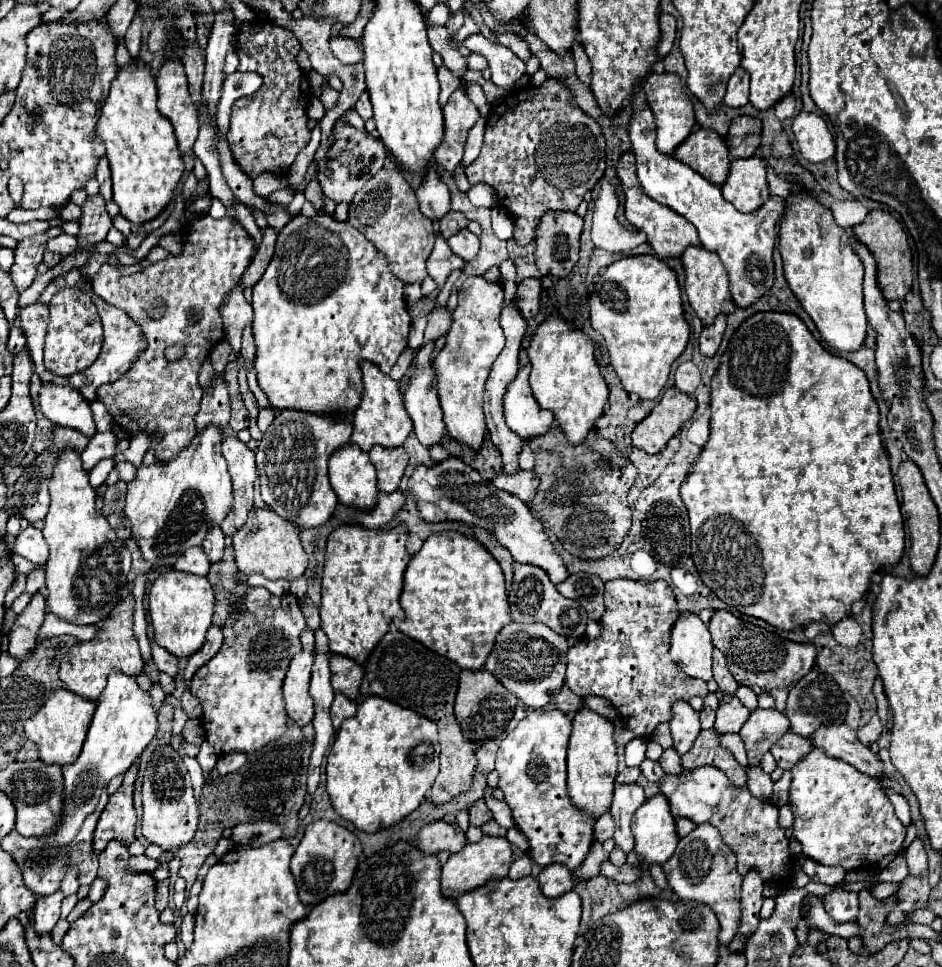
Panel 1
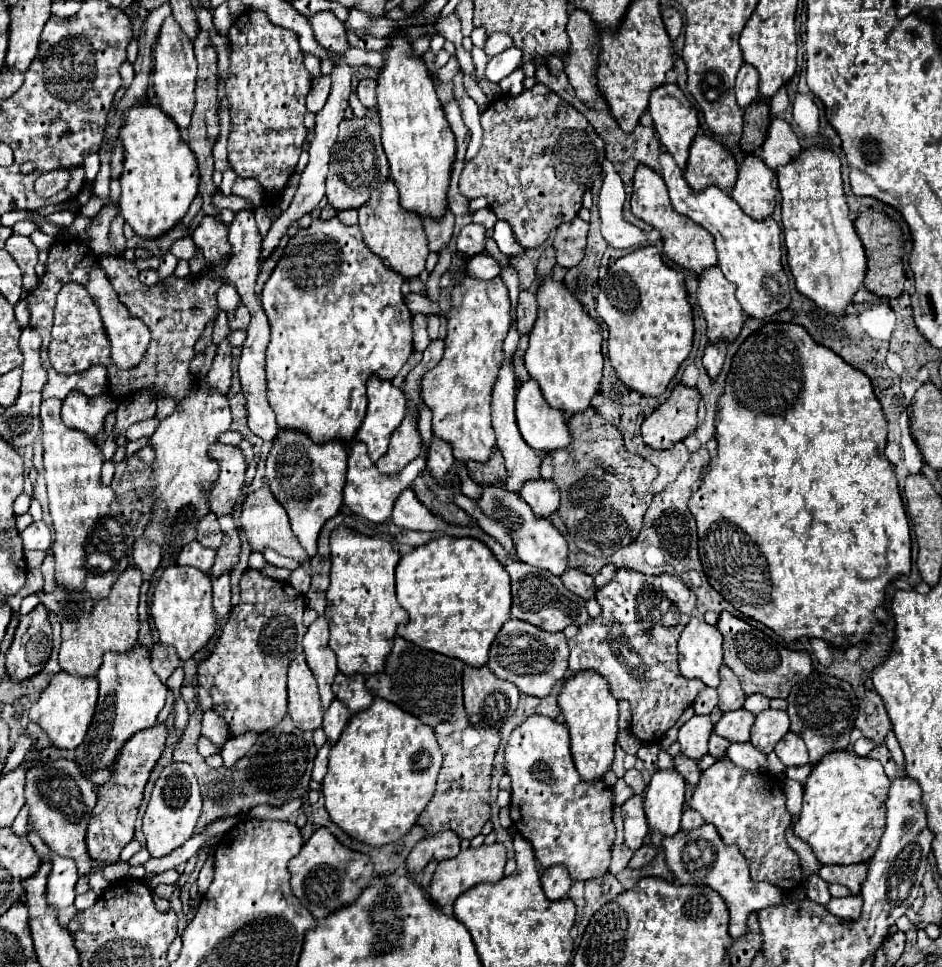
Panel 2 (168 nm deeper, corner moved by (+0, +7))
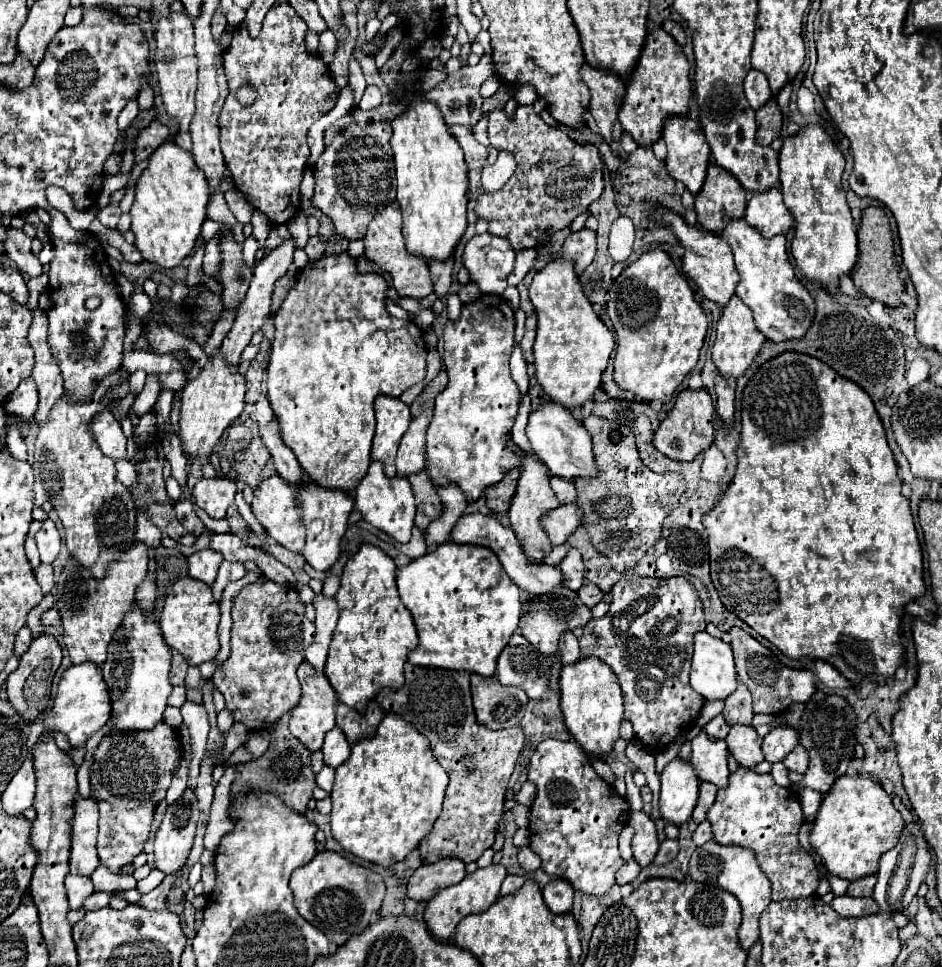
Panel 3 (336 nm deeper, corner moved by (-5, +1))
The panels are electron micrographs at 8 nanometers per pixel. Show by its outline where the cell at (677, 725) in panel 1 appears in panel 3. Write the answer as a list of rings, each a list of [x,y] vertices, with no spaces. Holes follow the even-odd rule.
[[[705,731],[691,739],[691,765],[699,779],[711,781],[717,787],[727,785],[729,769],[727,769],[727,745],[723,739],[711,741]]]

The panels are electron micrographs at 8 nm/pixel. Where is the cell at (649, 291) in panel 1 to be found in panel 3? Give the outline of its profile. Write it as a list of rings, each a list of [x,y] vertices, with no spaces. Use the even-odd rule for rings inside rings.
[[[651,249],[643,253],[635,263],[625,267],[621,275],[613,281],[607,315],[613,323],[617,335],[617,351],[615,351],[615,381],[621,389],[635,393],[643,401],[661,401],[669,403],[675,389],[681,385],[685,375],[695,367],[699,359],[699,351],[707,333],[707,317],[701,305],[695,301],[693,291],[687,279],[673,265],[671,257],[663,249]]]

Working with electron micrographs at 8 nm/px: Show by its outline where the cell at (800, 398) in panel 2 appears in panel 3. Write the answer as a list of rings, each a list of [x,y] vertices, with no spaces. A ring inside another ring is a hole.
[[[783,351],[781,355],[759,365],[755,377],[743,391],[741,399],[741,441],[737,447],[737,471],[723,493],[721,501],[703,515],[703,525],[709,535],[709,563],[711,581],[719,591],[723,605],[755,629],[761,637],[769,639],[775,647],[783,651],[789,659],[799,659],[811,655],[813,659],[825,659],[835,665],[853,685],[863,679],[877,681],[877,677],[893,677],[895,669],[903,663],[903,647],[899,643],[899,621],[905,603],[921,597],[925,593],[923,583],[923,555],[913,525],[909,499],[901,493],[901,479],[897,475],[897,463],[889,449],[885,427],[875,411],[871,397],[853,381],[839,377],[831,367],[815,357],[797,351]]]

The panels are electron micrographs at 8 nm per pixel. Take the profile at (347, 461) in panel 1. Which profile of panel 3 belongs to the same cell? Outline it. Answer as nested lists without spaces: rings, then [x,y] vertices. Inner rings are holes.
[[[371,461],[365,477],[355,487],[355,509],[369,521],[373,527],[385,531],[399,543],[407,543],[411,537],[411,527],[415,519],[415,497],[409,479],[401,477],[385,477],[383,465],[379,461]]]

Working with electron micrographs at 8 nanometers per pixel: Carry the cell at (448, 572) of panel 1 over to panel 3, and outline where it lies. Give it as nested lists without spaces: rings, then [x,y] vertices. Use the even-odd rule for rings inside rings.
[[[445,543],[397,571],[397,589],[413,615],[419,645],[409,651],[409,663],[479,673],[489,677],[523,611],[521,589],[503,573],[491,549]]]

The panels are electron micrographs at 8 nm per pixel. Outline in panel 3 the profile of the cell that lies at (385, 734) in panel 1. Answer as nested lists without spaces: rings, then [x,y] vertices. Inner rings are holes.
[[[387,713],[375,737],[359,739],[349,759],[335,769],[331,833],[345,851],[387,867],[405,859],[431,831],[441,813],[445,787],[447,773],[433,757],[427,737],[403,717]]]

